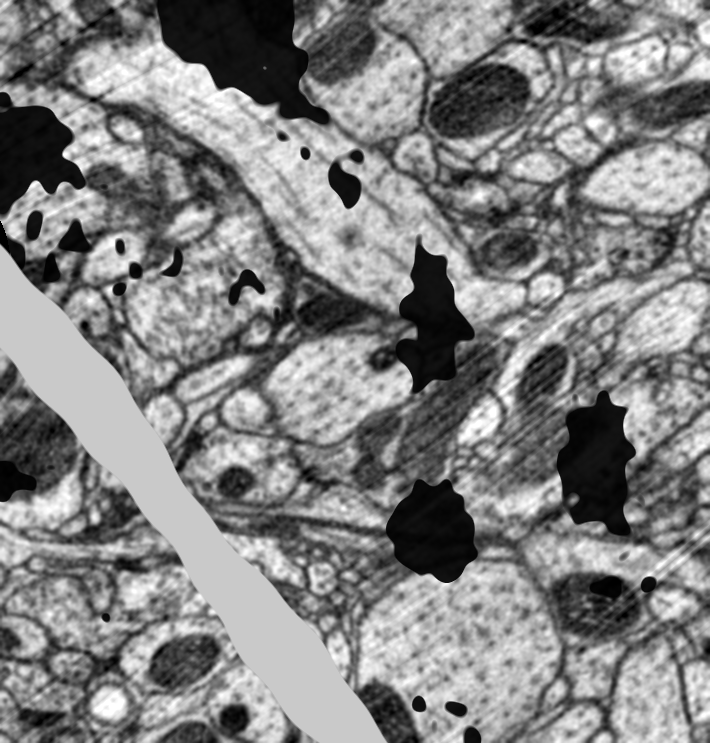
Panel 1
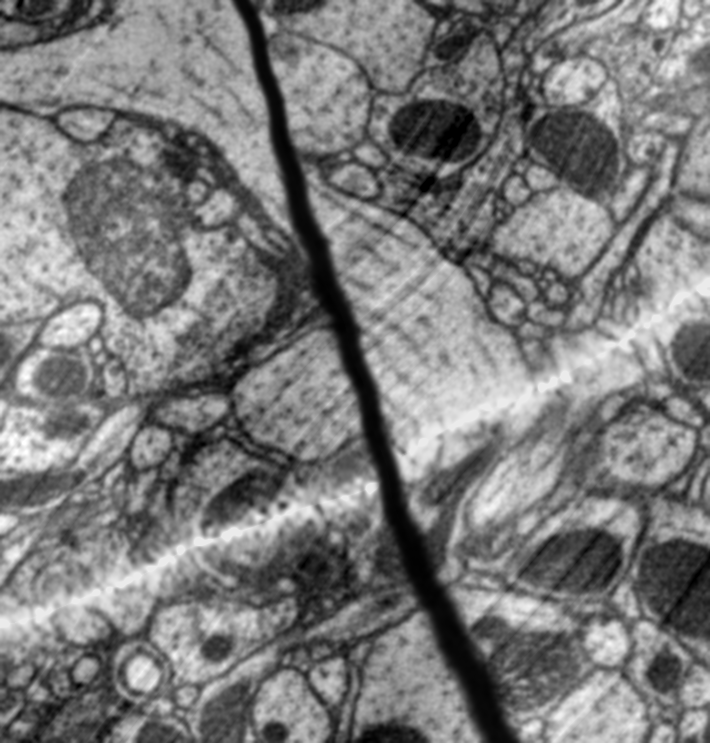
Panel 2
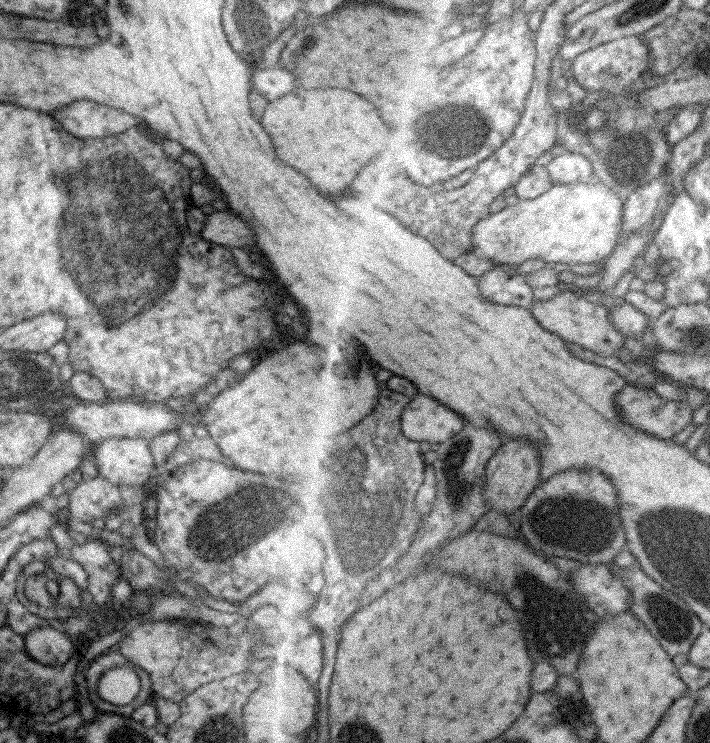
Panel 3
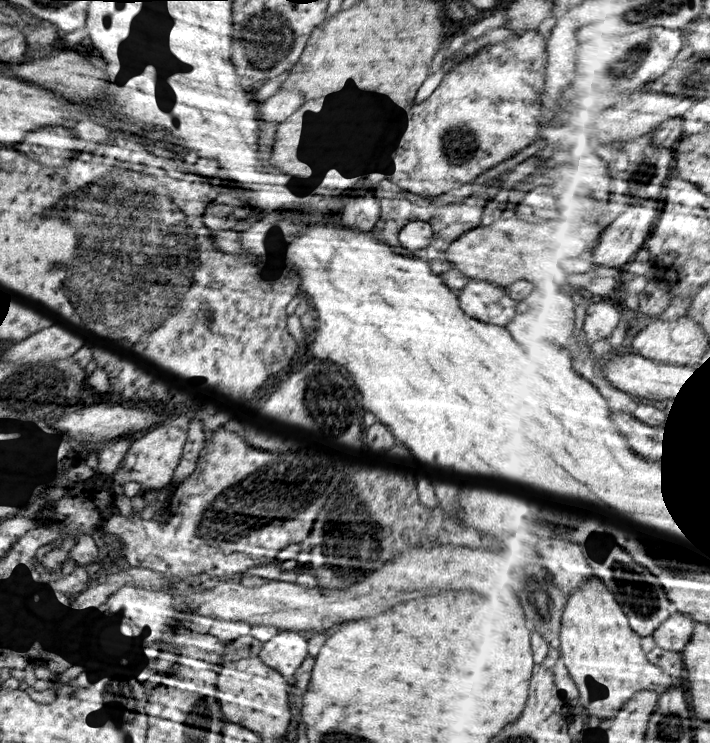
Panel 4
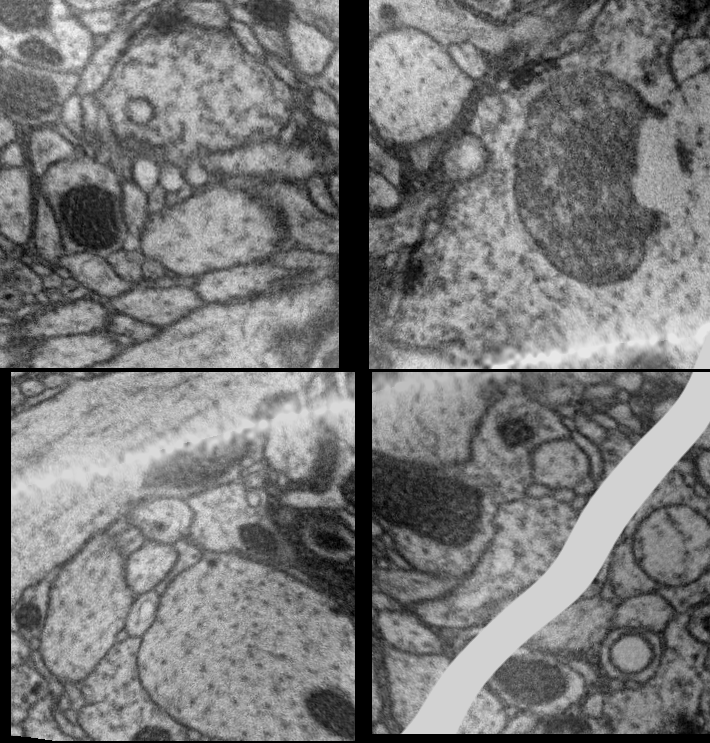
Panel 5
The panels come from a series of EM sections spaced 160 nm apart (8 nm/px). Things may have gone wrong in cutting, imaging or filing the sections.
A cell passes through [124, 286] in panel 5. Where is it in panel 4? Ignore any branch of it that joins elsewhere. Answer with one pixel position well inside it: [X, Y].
[621, 238]

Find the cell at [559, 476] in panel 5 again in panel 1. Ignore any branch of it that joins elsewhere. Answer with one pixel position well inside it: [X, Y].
[162, 421]

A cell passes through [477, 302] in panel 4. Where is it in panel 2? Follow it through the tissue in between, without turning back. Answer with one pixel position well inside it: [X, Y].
[508, 307]

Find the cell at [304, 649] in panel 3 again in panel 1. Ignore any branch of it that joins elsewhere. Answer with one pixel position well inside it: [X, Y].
[339, 653]

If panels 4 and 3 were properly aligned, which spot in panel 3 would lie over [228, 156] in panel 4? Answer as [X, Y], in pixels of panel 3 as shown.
[217, 135]

